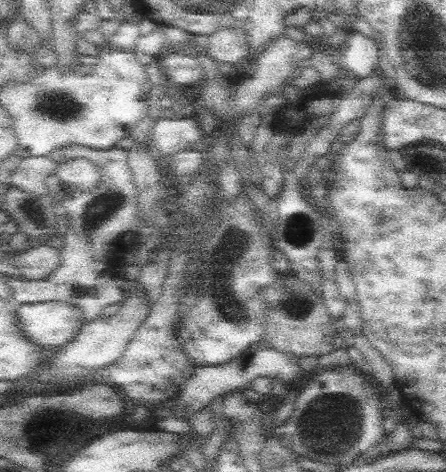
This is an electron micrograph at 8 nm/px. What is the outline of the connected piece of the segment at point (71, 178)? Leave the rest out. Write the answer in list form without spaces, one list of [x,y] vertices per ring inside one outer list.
[[[84,157],[57,164],[54,174],[61,179],[65,190],[74,193],[93,190],[101,178],[101,171],[97,164]]]

